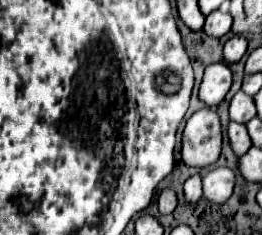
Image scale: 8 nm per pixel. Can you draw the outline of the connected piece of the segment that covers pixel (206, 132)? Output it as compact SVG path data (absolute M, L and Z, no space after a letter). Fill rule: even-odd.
M201 108L185 124L181 148L183 162L189 168L205 168L215 164L219 154L221 154L219 116L209 108Z

